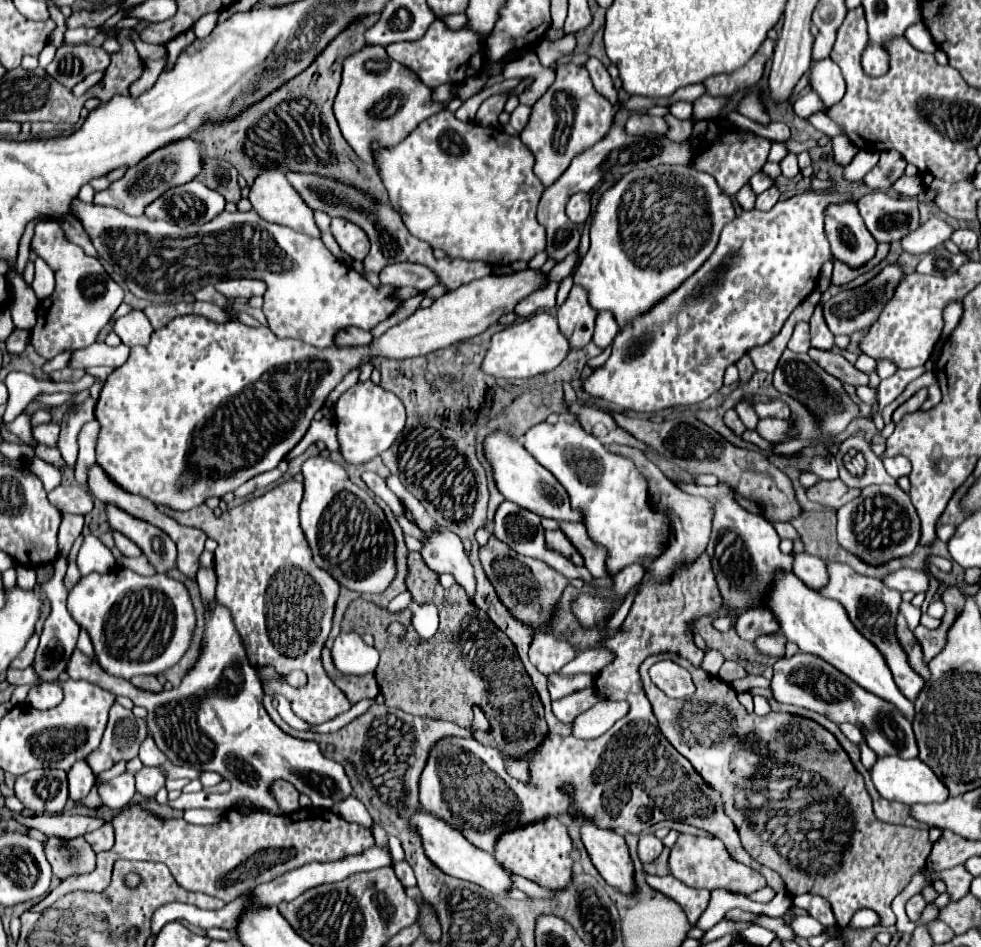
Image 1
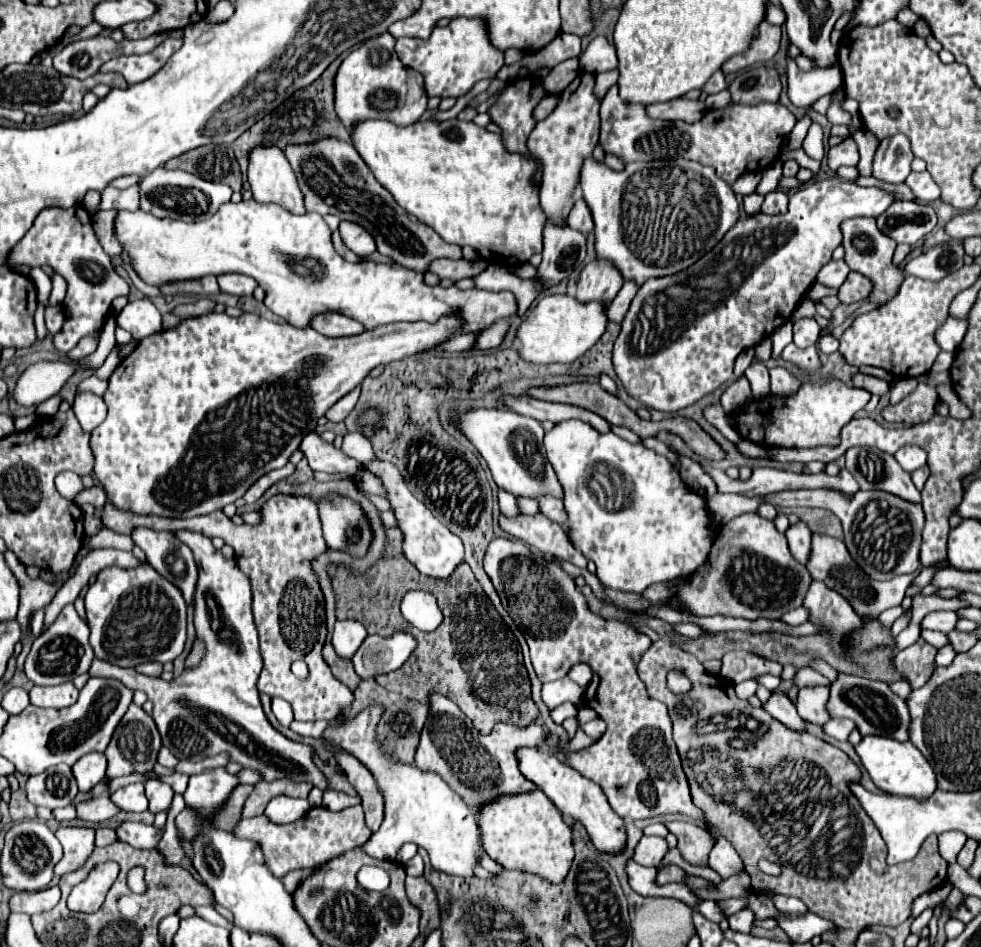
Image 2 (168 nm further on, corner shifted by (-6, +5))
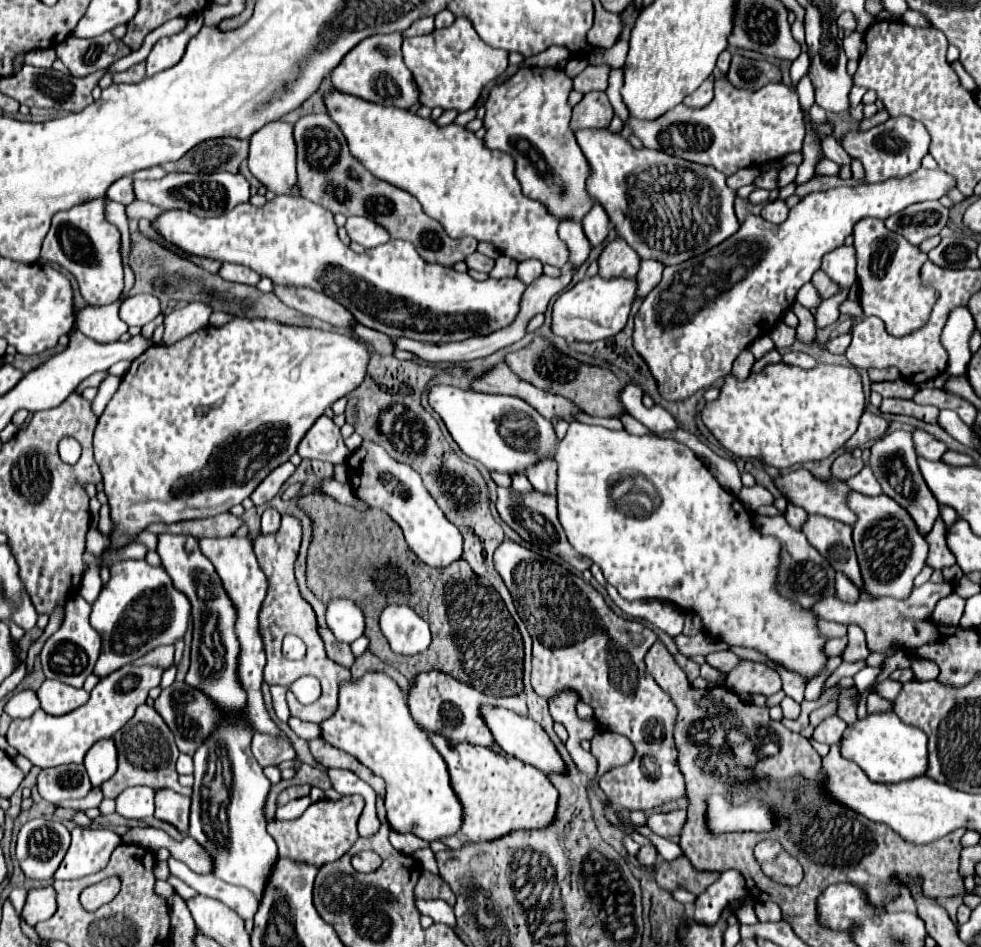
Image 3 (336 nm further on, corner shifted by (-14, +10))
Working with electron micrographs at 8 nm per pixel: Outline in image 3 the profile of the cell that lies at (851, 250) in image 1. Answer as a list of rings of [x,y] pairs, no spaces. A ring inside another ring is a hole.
[[[862,218],[854,226],[854,248],[858,258],[860,306],[864,314],[882,318],[892,336],[906,336],[918,330],[928,320],[934,300],[938,298],[932,288],[920,282],[920,268],[928,260],[926,254],[906,242],[904,236],[890,232],[878,218]]]

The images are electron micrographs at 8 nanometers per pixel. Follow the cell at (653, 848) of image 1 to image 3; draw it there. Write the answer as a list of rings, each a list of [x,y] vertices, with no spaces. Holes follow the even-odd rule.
[[[648,844],[648,846],[642,846],[640,852],[638,852],[638,862],[644,864],[644,866],[652,866],[656,864],[658,860],[658,850],[654,844]]]

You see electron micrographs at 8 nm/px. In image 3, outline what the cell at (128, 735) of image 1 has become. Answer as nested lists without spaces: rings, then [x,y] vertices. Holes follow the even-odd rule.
[[[148,704],[138,706],[138,710],[130,718],[130,722],[114,734],[114,742],[118,748],[118,770],[110,780],[106,780],[102,784],[104,798],[116,798],[124,788],[138,786],[138,784],[146,784],[156,790],[172,788],[186,796],[192,794],[190,788],[184,788],[178,782],[178,772],[176,772],[178,748],[174,744],[174,734],[170,732],[170,728],[164,724],[160,714],[152,706],[148,706]]]

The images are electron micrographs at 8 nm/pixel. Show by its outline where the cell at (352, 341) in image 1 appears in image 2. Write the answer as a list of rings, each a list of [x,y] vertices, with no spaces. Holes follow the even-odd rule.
[[[320,313],[314,315],[310,327],[326,337],[342,337],[342,335],[358,335],[362,333],[362,323],[340,315],[340,313]]]

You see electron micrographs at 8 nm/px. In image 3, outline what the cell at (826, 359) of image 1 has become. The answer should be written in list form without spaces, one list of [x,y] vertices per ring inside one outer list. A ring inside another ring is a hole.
[[[898,378],[894,382],[872,382],[872,390],[878,392],[882,398],[912,398],[918,390],[916,384],[908,384],[904,378]]]

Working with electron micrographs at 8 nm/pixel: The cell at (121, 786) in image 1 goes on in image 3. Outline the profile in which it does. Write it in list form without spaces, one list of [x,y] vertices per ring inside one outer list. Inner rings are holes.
[[[130,786],[116,798],[116,812],[124,818],[148,818],[154,814],[154,788]]]

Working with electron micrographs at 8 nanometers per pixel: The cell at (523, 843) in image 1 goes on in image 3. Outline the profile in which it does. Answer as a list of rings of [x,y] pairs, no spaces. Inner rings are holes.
[[[430,734],[430,740],[434,742],[436,750],[448,764],[450,780],[454,792],[458,792],[458,798],[462,800],[464,808],[464,822],[462,822],[462,834],[472,842],[494,842],[514,830],[542,830],[554,824],[556,812],[558,812],[558,792],[550,784],[550,778],[538,768],[530,768],[530,764],[522,764],[522,760],[514,760],[512,756],[500,756],[496,752],[490,752],[488,748],[478,748],[470,744],[458,744],[450,746],[446,740],[440,740],[440,736]]]

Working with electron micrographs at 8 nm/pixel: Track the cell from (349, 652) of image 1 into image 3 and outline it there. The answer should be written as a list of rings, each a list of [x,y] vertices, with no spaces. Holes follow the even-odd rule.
[[[346,598],[332,600],[326,612],[326,620],[330,630],[340,642],[352,644],[364,634],[362,610],[352,600],[346,600]]]

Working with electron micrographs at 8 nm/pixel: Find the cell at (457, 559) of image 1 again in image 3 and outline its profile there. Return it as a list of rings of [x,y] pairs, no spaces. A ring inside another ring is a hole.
[[[362,442],[362,446],[348,458],[348,474],[354,494],[370,504],[370,508],[380,508],[392,516],[404,530],[406,542],[412,552],[432,568],[446,568],[462,558],[462,534],[444,516],[434,498],[424,488],[418,472],[408,464],[394,460],[386,450],[374,442]]]

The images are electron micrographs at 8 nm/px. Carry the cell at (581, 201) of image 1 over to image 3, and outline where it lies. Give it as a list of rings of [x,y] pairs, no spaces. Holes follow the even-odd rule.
[[[598,202],[584,216],[582,228],[584,228],[584,234],[586,234],[586,238],[590,240],[592,246],[602,244],[602,240],[608,236],[608,216]]]

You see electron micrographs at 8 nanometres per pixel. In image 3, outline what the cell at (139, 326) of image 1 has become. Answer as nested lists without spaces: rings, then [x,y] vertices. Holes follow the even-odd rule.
[[[138,294],[130,296],[120,306],[120,318],[128,326],[144,326],[152,322],[162,312],[160,300],[152,294]]]

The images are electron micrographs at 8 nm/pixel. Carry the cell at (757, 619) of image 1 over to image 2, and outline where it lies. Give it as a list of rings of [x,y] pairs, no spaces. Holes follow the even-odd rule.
[[[798,607],[798,609],[792,609],[790,613],[786,613],[782,617],[782,621],[792,625],[792,627],[796,627],[796,625],[802,625],[802,623],[810,621],[810,613],[806,613],[806,607]]]

